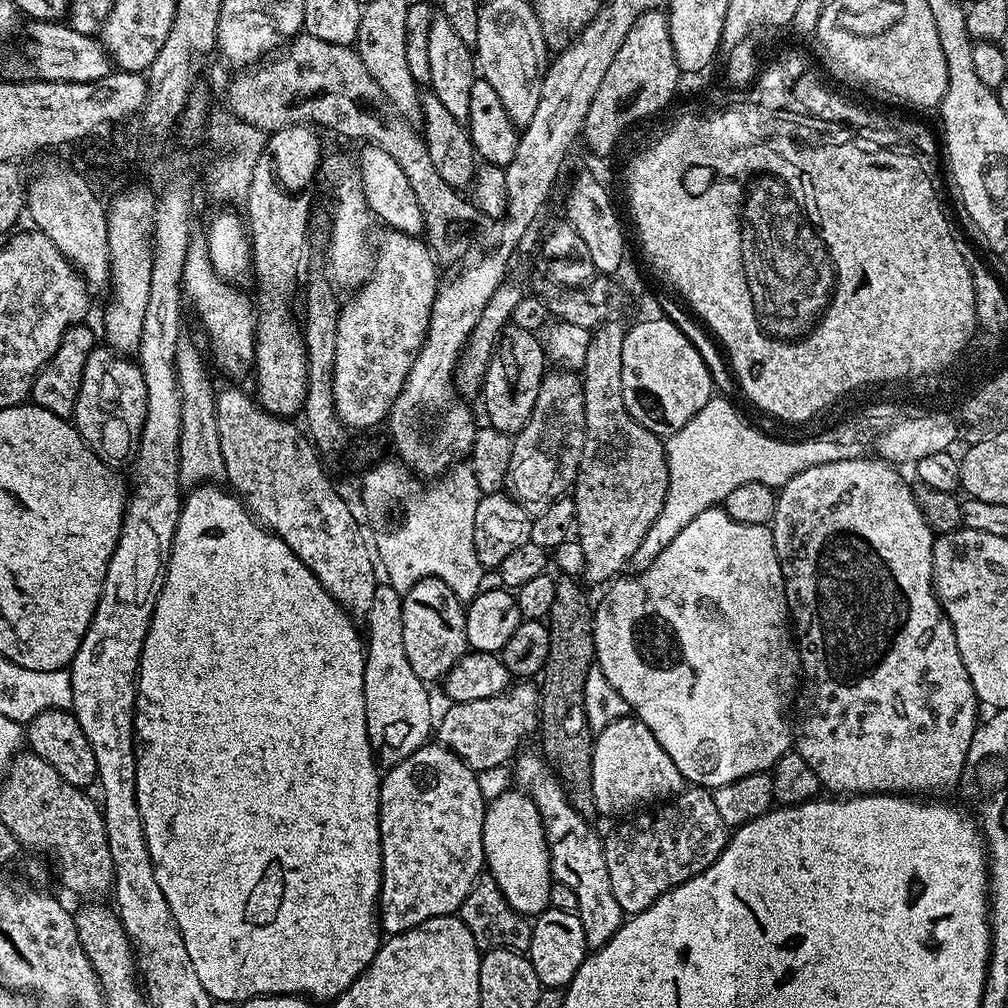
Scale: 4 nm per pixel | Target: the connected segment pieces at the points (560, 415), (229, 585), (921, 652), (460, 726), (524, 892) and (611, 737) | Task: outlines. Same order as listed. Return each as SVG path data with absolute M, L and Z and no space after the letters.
M572 370L549 371L538 386L538 398L534 410L520 432L515 433L512 442L512 457L508 471L508 484L515 499L525 506L543 506L550 500L557 500L575 485L576 470L582 458L582 446L586 438L586 418L584 417L584 385L581 377Z
M215 483L201 484L191 489L183 497L180 506L178 526L174 530L174 542L168 555L168 569L164 572L164 585L158 594L158 602L154 606L152 621L142 646L140 655L140 670L136 673L136 719L132 721L132 730L136 741L136 801L138 814L142 814L142 826L146 834L146 846L150 850L152 865L156 867L158 886L162 886L162 894L166 894L166 902L170 902L170 910L184 934L186 951L190 954L190 962L194 962L194 974L206 986L213 1001L237 1000L243 1002L255 996L283 996L285 994L303 994L313 1001L325 1000L331 1002L347 990L356 979L370 966L374 954L382 943L382 929L378 915L380 902L380 871L382 870L382 846L380 845L380 781L381 769L368 741L366 726L366 702L364 701L364 654L365 641L356 633L353 617L345 612L344 607L327 592L314 578L311 570L304 565L302 558L269 532L247 508L244 501L231 491L225 490Z
M861 458L840 462L826 462L826 466L810 466L802 474L794 474L784 488L779 489L776 509L771 522L774 550L784 575L784 599L790 616L796 619L794 636L800 639L798 651L802 669L802 683L794 700L794 751L806 758L810 770L818 774L821 785L832 794L870 796L873 794L940 794L947 788L955 789L968 761L970 742L976 733L978 701L970 674L962 666L962 654L958 654L956 631L948 615L936 598L932 586L932 541L934 533L916 501L913 485L904 481L899 467L884 459Z
M516 682L502 694L494 694L494 698L478 698L478 702L461 704L449 703L447 707L444 717L438 720L439 743L458 754L466 766L479 774L499 764L507 765L521 751L520 740L537 731L540 694L535 683Z
M509 790L498 798L487 801L484 809L484 825L482 826L482 842L484 843L484 862L487 871L498 882L506 902L514 906L514 910L525 914L539 914L549 907L548 899L554 883L548 843L544 833L544 823L540 817L538 806L534 806L531 796L523 790Z
M635 715L623 716L595 733L592 745L592 801L599 815L631 813L641 806L667 801L684 791L685 787L684 776L678 766L674 766L670 754L662 750L654 734L650 734L650 730Z

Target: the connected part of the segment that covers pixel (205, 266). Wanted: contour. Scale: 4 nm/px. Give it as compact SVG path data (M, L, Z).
M189 237L181 291L190 300L200 322L209 335L215 364L228 376L242 376L255 363L255 315L251 305L231 283L225 282L213 268L209 258L207 237Z

